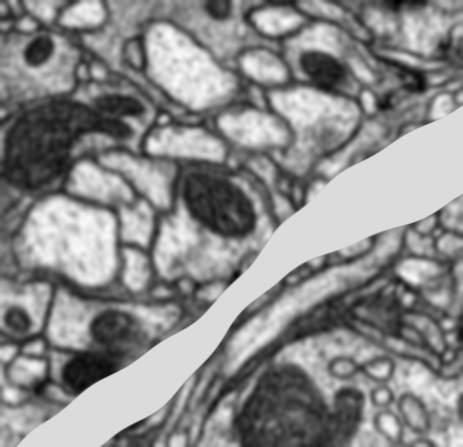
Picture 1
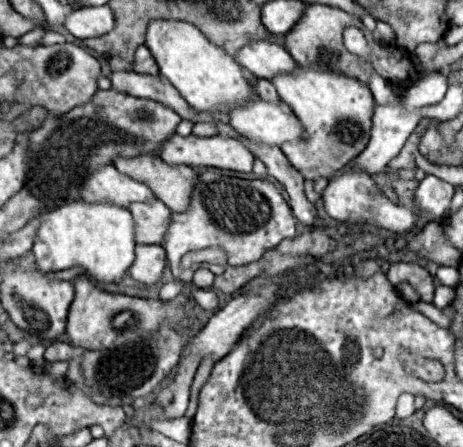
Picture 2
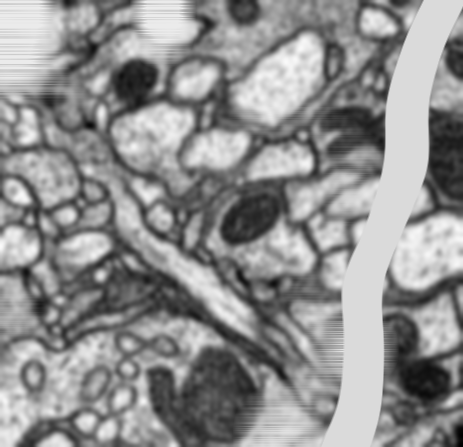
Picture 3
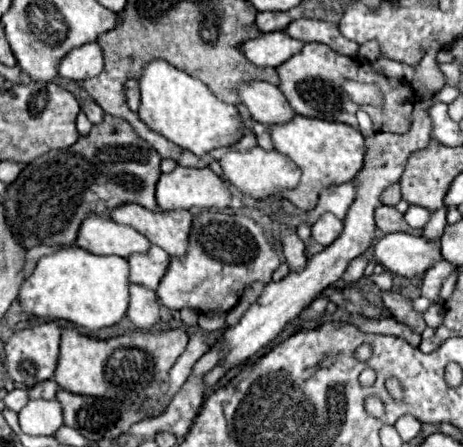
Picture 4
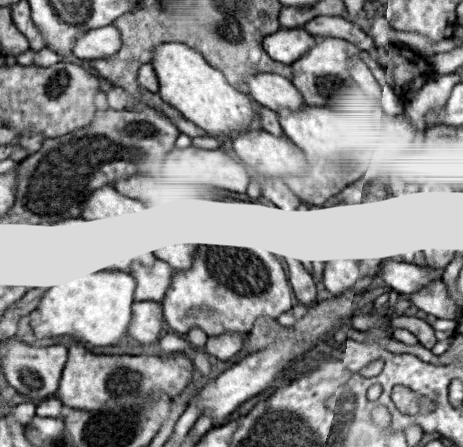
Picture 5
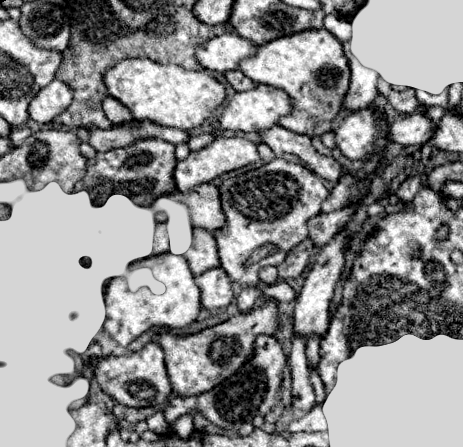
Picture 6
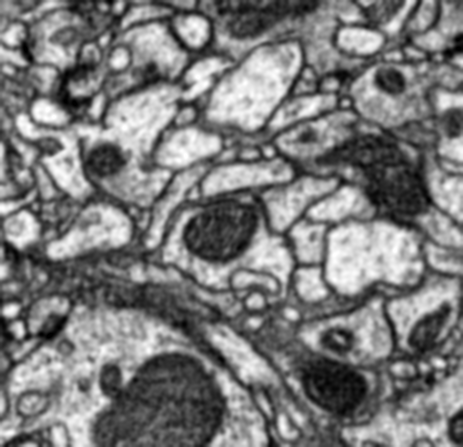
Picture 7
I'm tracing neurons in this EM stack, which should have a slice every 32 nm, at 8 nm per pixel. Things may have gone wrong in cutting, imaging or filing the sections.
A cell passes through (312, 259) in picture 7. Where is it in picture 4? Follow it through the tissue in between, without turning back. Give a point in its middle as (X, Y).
(148, 271)

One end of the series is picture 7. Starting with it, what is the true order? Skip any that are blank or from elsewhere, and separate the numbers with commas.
7, 2, 6, 5, 1, 3, 4

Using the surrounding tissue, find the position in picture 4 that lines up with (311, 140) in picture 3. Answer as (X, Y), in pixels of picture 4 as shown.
(158, 171)

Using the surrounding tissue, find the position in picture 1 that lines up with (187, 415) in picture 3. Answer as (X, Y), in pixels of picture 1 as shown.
(319, 435)

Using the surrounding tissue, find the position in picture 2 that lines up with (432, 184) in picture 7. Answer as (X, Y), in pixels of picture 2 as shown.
(22, 168)

